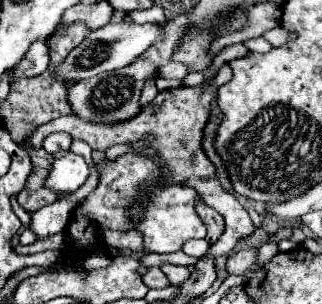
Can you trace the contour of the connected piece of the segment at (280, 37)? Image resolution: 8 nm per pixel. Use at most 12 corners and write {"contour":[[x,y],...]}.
{"contour":[[282,26],[264,32],[264,36],[272,46],[280,46],[290,40],[284,34]]}

